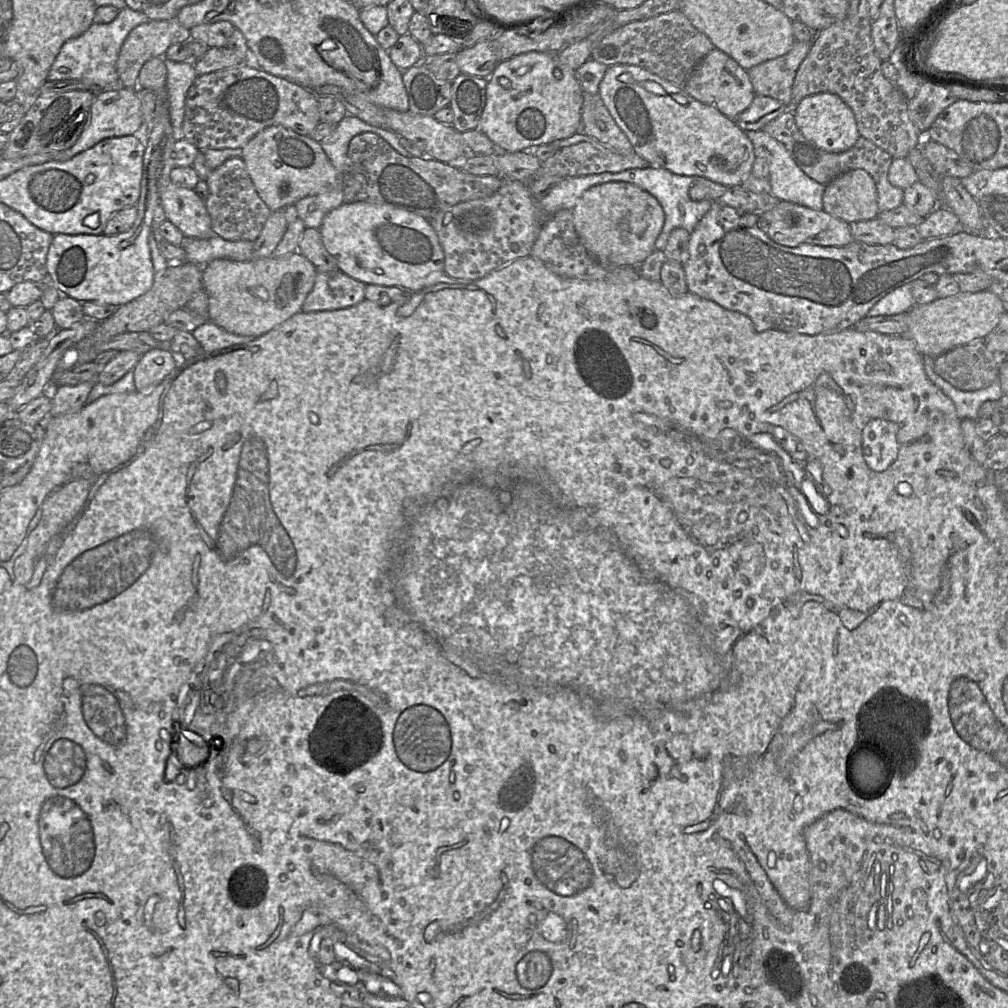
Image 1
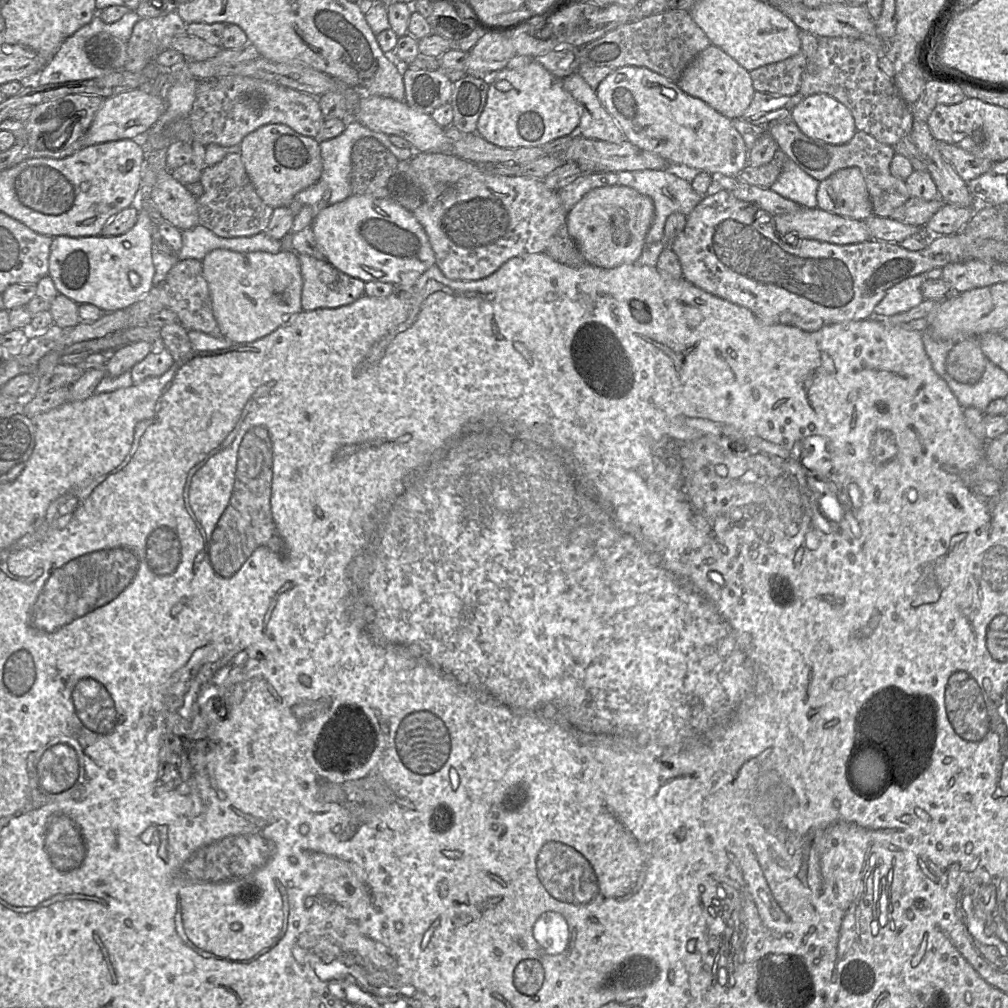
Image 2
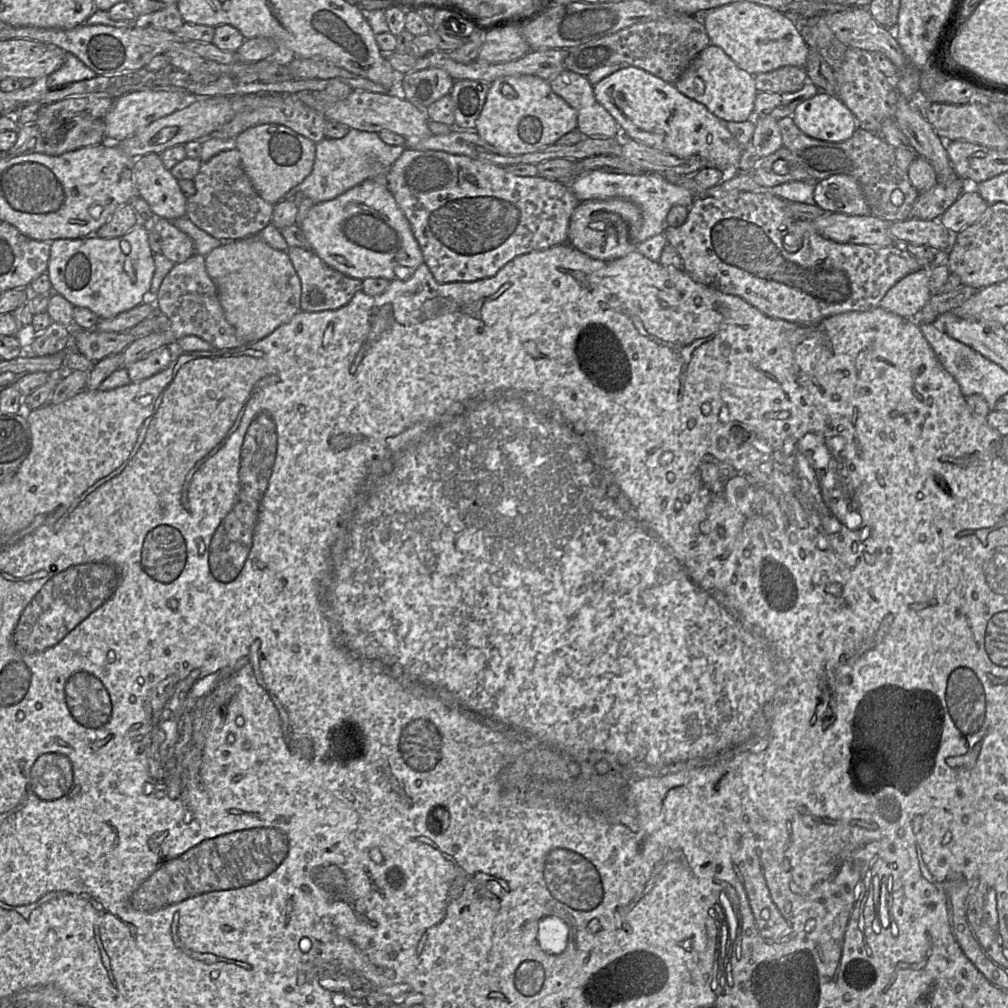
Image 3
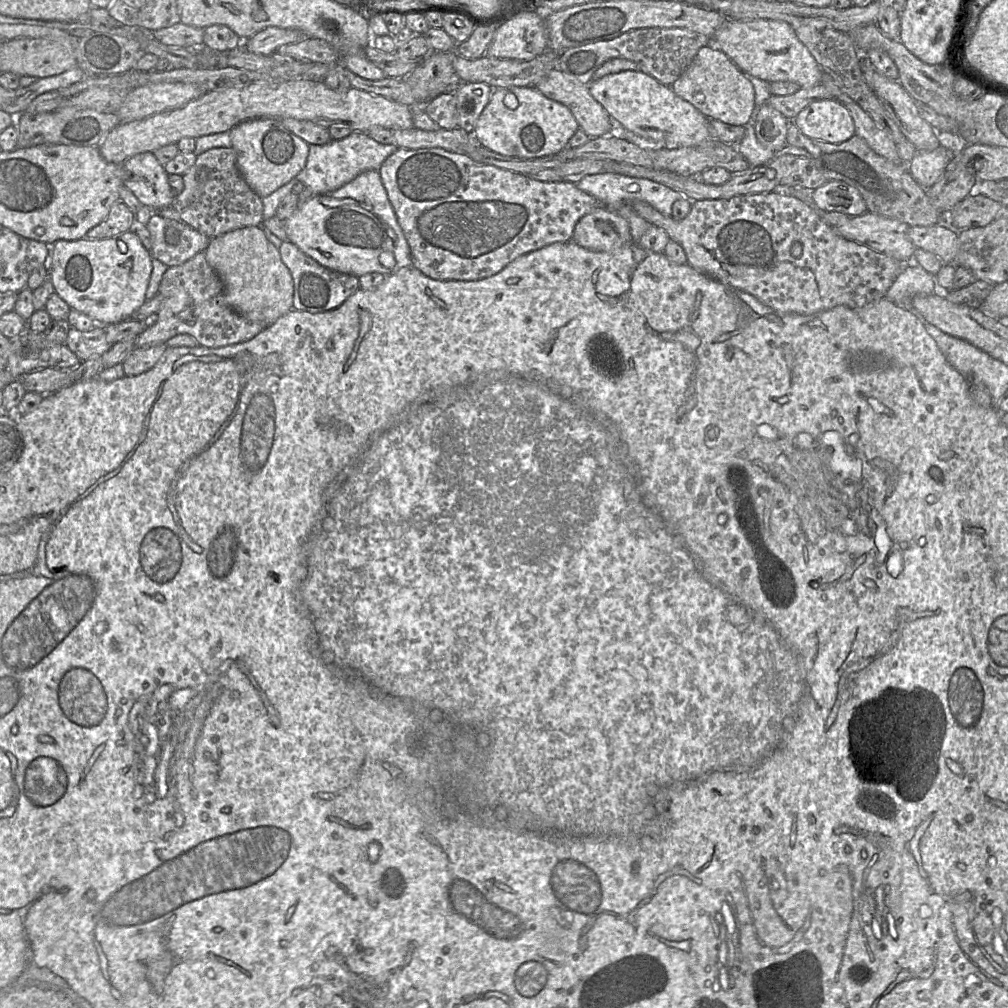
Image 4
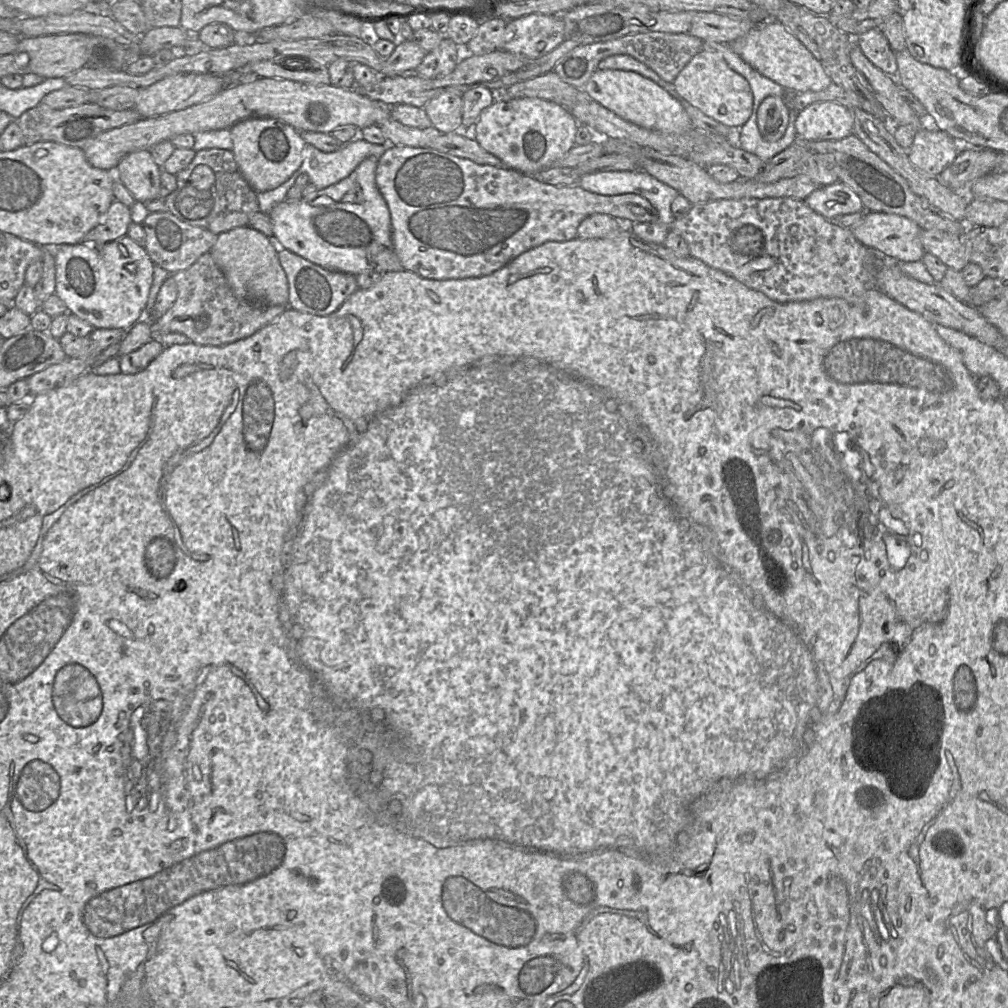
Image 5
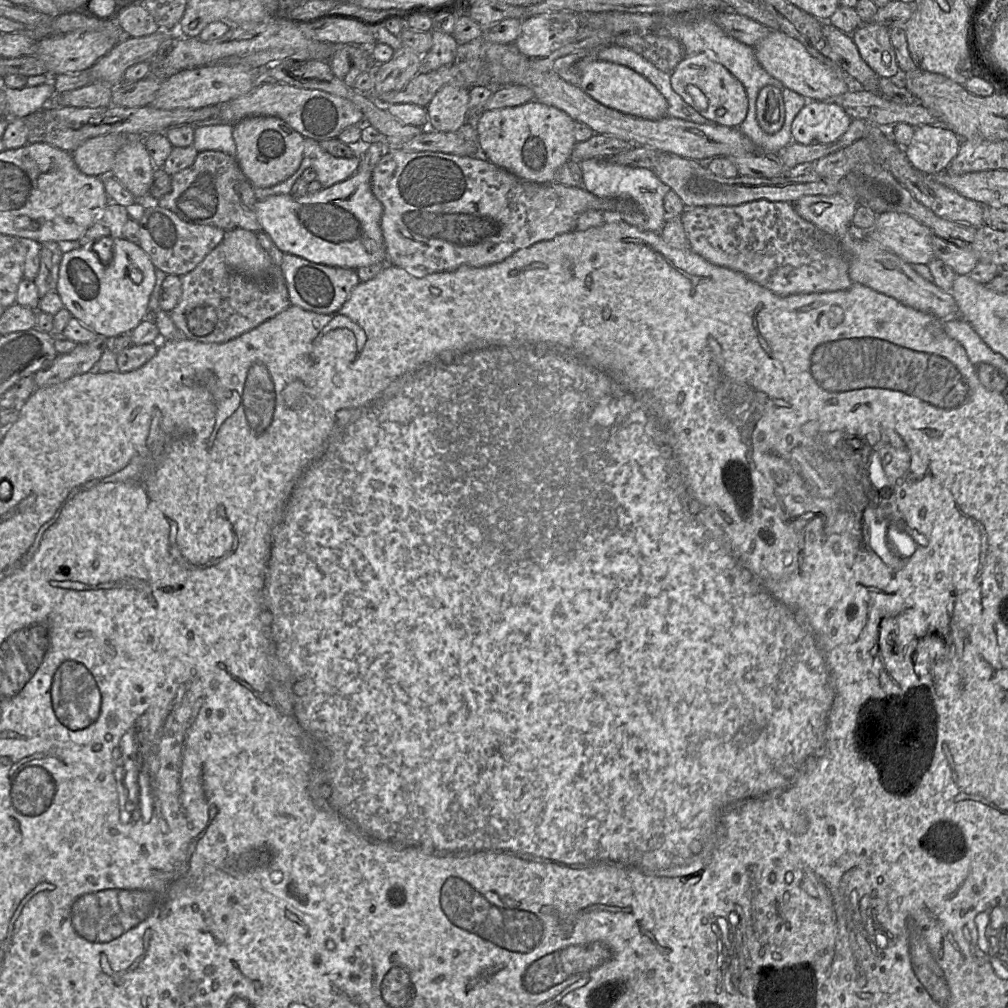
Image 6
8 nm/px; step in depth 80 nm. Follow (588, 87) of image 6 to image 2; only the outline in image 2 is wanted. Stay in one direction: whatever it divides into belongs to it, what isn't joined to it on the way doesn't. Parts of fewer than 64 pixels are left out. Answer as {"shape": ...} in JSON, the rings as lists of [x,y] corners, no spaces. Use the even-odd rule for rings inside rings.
{"shape":[[[646,67],[617,68],[600,82],[595,92],[625,138],[637,147],[667,160],[670,166],[666,170],[670,172],[686,175],[686,171],[697,169],[711,175],[720,173],[727,177],[737,177],[748,165],[749,151],[731,119],[717,112],[704,101],[686,94],[676,83]]]}

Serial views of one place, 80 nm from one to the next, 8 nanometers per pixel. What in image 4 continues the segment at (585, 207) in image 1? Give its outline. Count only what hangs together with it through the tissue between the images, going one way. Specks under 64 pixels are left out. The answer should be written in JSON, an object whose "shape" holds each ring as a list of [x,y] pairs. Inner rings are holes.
{"shape":[[[600,206],[578,220],[572,241],[591,251],[608,252],[632,240],[627,220],[615,210]]]}

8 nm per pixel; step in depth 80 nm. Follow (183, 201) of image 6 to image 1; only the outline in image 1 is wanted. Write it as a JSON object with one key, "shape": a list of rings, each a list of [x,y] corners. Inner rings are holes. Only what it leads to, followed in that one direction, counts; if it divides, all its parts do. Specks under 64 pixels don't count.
{"shape":[[[232,157],[211,171],[206,179],[209,196],[205,200],[214,233],[228,241],[255,241],[272,214],[250,178],[243,158]]]}

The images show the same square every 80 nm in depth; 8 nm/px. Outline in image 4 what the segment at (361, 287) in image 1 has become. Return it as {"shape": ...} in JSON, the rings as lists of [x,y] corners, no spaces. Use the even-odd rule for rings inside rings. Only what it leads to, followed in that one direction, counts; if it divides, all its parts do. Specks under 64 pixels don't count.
{"shape":[[[289,241],[282,242],[278,250],[293,279],[294,310],[311,313],[331,311],[338,308],[360,288],[357,276],[334,272],[323,267]]]}

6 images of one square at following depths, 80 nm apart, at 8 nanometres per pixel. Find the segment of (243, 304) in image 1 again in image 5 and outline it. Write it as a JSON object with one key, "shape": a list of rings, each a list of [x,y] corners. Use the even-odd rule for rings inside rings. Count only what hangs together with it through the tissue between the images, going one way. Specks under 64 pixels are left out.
{"shape":[[[249,226],[237,227],[218,235],[209,252],[235,296],[262,306],[288,306],[288,280],[280,265],[278,245],[272,238]]]}

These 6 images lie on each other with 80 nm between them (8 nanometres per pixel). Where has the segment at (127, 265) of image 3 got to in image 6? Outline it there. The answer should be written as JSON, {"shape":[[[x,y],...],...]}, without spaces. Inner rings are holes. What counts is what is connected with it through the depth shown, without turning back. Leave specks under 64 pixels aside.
{"shape":[[[125,238],[113,240],[112,250],[109,243],[101,245],[95,252],[91,247],[76,245],[63,253],[59,267],[56,292],[59,294],[64,308],[66,308],[84,326],[107,338],[114,338],[123,334],[130,334],[141,321],[147,311],[151,293],[156,282],[156,267],[149,255],[138,245]]]}

